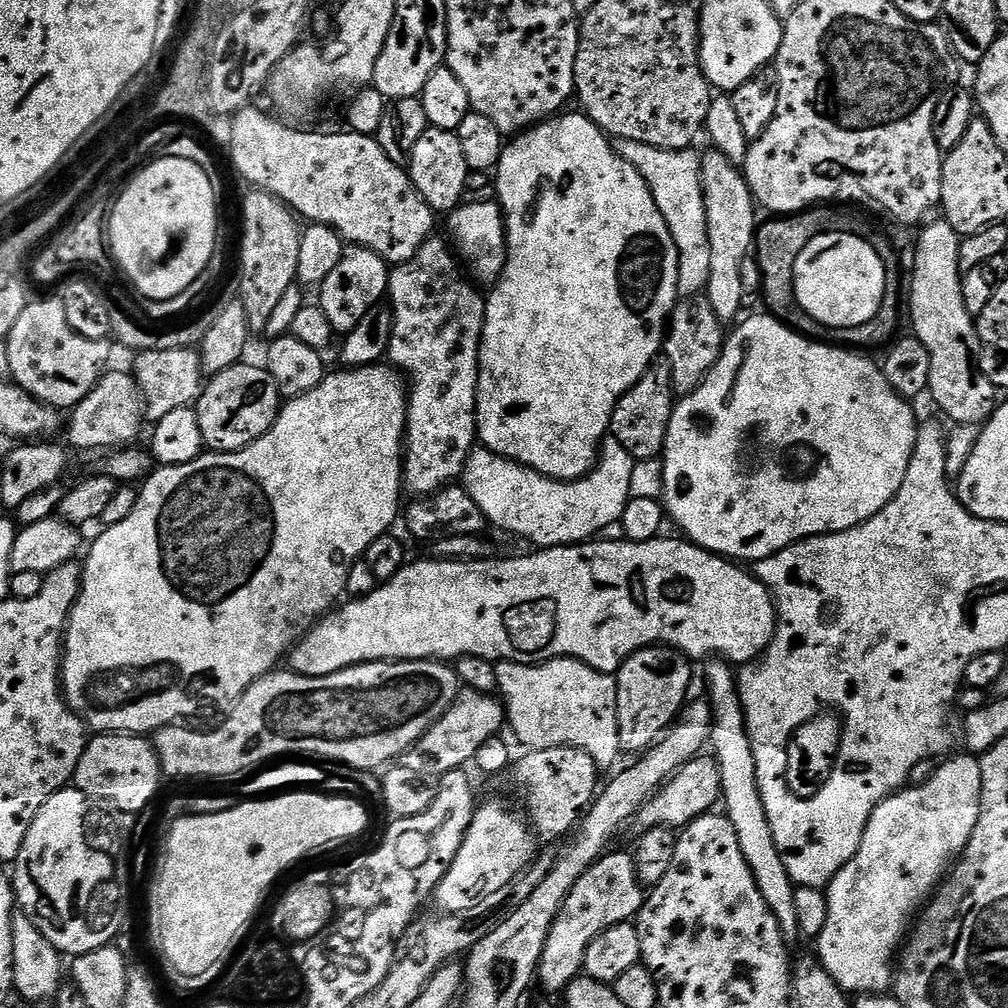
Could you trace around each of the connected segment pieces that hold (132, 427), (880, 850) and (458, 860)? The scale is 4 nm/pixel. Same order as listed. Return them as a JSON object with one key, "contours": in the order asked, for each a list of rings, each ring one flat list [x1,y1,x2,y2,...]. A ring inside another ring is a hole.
{"contours":[[[105,371,92,393,71,409,72,421,69,424,67,421,66,432,68,428,67,443,73,449,89,448,92,452,103,453,105,450,119,450,137,443,136,435,140,432,140,423,145,423,146,420,140,387,136,384,135,375,128,373,127,376,124,372,112,371]],[[971,754,959,755,953,760,945,759,945,764,925,784,913,783,879,804,874,814,870,814,854,858,842,866,826,889,828,917,818,937,818,959,845,994,884,994,893,987,894,957,914,917,935,893,949,869,959,861,970,842,970,834,974,834,974,826,978,826,982,794,980,761]],[[492,800,489,804,481,803,479,807,476,809,476,813,474,814,474,818,470,822,470,826,468,827,468,833,466,834,466,838,462,842,462,846,458,850,458,854,454,858,454,862,450,866,450,870,445,874,442,878,442,882,436,888,436,894,434,897,434,904,437,904,438,907,444,911,444,914,460,914,456,912,468,912,471,908,476,908,479,906,483,900,488,900,491,896,496,896,499,894,500,891,503,890,504,887,511,885,513,881,517,879,533,863,534,855,532,856,532,851,535,850,537,841,534,839,534,833,525,817,523,815,520,816,516,812,511,812,510,809,507,808,506,805,503,804,500,800]]]}

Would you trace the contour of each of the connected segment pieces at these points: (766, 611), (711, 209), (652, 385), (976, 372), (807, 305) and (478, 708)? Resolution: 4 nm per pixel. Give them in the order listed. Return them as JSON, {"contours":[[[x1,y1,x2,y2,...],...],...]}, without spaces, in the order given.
{"contours":[[[596,538,591,542,585,542,583,544,569,544,562,548,541,548,533,551,533,556,516,556,513,560,499,560,499,558,493,558,491,560,442,560,439,558,431,558,432,560,416,560,413,562,405,563,402,570,398,570,398,574,394,574,394,578,383,581,376,589,373,590,369,596,364,596,361,600,352,600,345,608,337,607,335,610,329,611,327,615,323,617,313,627,312,631,295,645,290,652,290,660,292,656,292,664,290,664,291,671,296,672,299,676,329,676,335,672,342,671,343,668,353,668,356,664,374,664,377,662,391,662,394,660,438,660,441,662,455,662,460,659,461,656,477,656,480,659,488,660,491,662,503,662,505,660,512,660,516,664,543,664,546,660,563,660,565,658,569,660,580,660,586,666,590,666,594,670,599,672,607,672,609,674,615,674,621,666,628,661,638,650,643,648,651,648,653,646,664,645,669,648,675,648,681,656,687,658,689,661,699,662,707,661,709,658,719,658,721,661,727,662,733,666,743,666,745,664,753,663,763,656,764,651,768,649,768,643,774,638,776,633,776,607,772,605,772,595,769,594,767,586,763,582,757,580,755,575,751,571,743,572,739,563,733,562,723,556,718,556,714,552,705,552,703,548,696,547,695,544,689,542,687,539,679,538,680,540,664,540,665,538,657,538,655,540,647,540,646,542,632,543,631,540,625,540,623,538,617,538,617,540,604,540,605,538]],[[708,150,708,153,705,151,701,155,700,178,706,206,706,230,710,240,710,278,706,298,721,322,735,321,741,315,740,308,745,307,741,266,744,260,749,259,754,248,758,227,757,209,743,175,720,152]],[[660,358,644,371,642,378,638,378,634,387,618,402,618,406,614,406,611,439,622,442,622,446,626,446,635,461,657,459,664,450,664,439,673,407,672,371,667,360]],[[937,218,933,224,925,223,923,227,919,229,920,237,916,240,916,257,912,260,912,293,907,293,906,296,906,308,912,311,912,328,911,331,914,333,917,340,922,342,922,346,926,346,926,354,930,354,930,382,928,383,928,392,932,400,945,412,946,415,952,419,953,425,958,424,974,424,977,426,983,425,984,421,992,415,992,411,996,408,998,403,998,390,990,382,990,378,986,378,986,374,981,370,977,357,974,355,980,351,980,339,976,333,976,322,975,319,966,310,966,302,962,302,962,286,960,285,961,271,958,266,958,246,960,245,961,236,955,232,948,221,943,218]],[[846,232,823,233,798,254,793,290,799,311,807,319,809,316,831,330,857,328,878,314,886,290,886,270,864,238]],[[461,687,450,710,446,710,446,714,442,714,442,718,438,718,438,722,434,722,434,726,430,726,426,734,422,734,417,744,413,744,404,753,402,767,429,778,439,778,448,772,463,769,475,761,482,742,501,735,500,727,503,729,505,724,503,703,495,695,476,692,470,687]]]}

